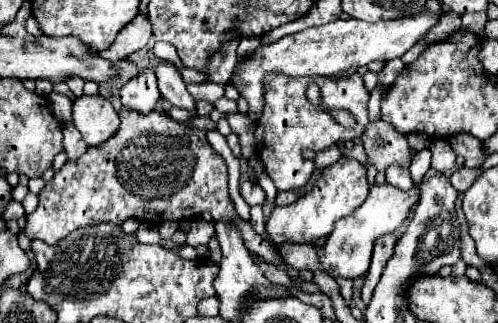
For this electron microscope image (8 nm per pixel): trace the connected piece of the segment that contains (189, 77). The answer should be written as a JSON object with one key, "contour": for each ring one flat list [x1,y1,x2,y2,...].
{"contour":[[188,67,183,68,181,70,181,75,186,84,209,82,209,79,205,75,200,74,200,72,192,68]]}

